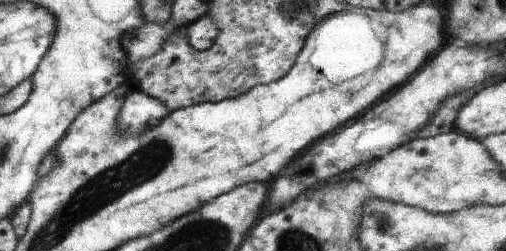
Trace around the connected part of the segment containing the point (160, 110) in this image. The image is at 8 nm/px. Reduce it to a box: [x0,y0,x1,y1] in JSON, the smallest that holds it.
[116,90,172,135]

